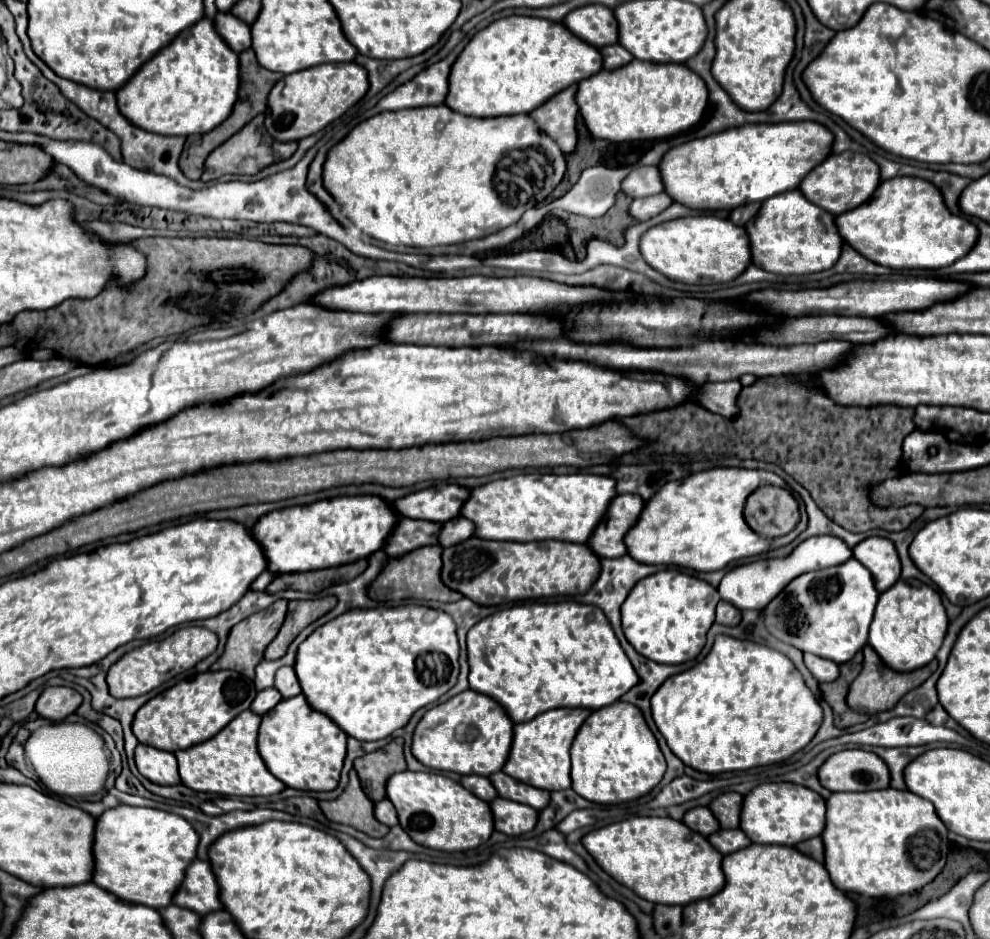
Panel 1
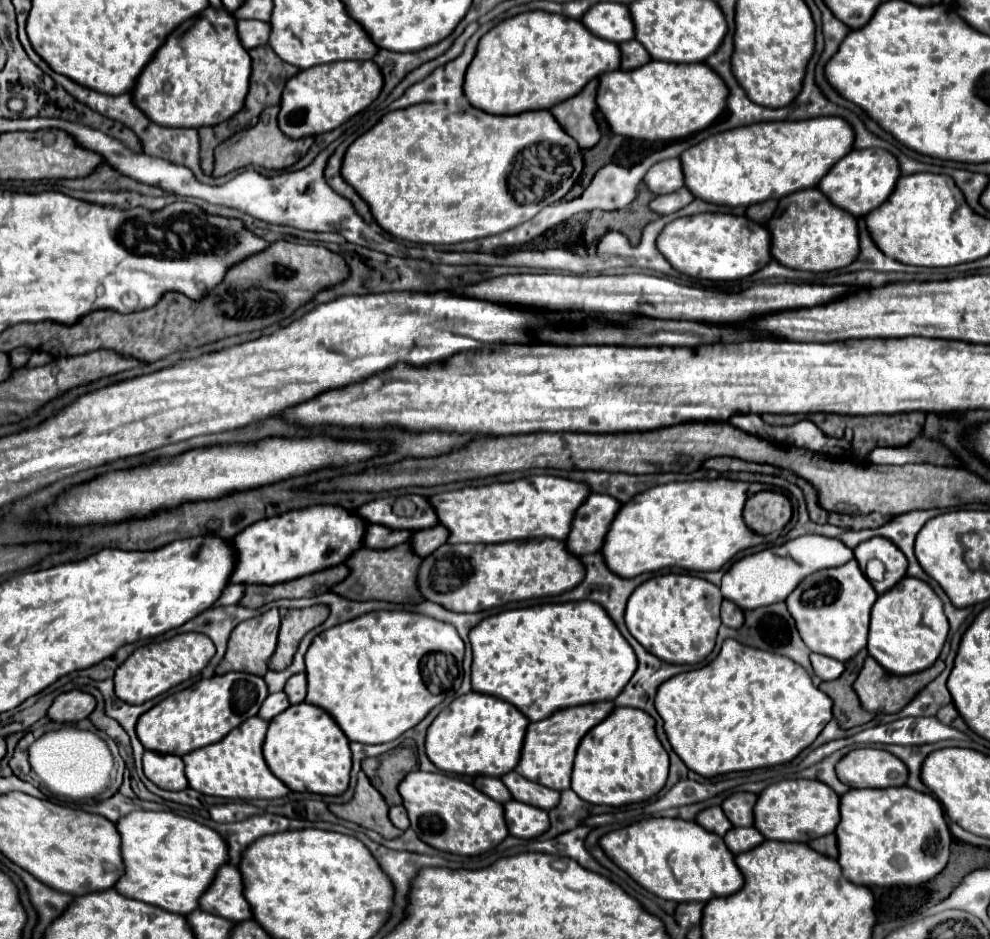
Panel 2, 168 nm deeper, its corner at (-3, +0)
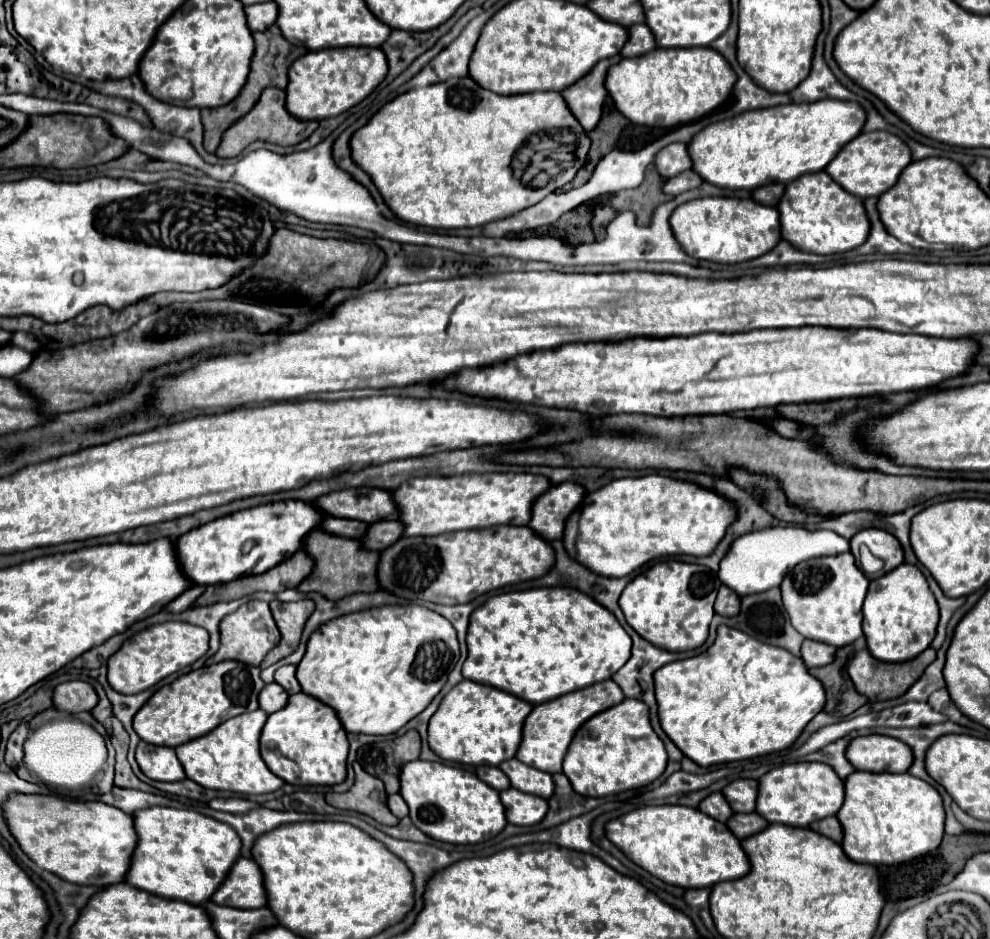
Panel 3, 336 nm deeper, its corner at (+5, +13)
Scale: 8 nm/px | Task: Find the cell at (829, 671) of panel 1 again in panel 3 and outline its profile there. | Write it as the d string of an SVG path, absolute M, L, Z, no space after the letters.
M804 640L802 644L802 660L808 668L830 664L834 660L834 654L836 654L834 646L818 640Z

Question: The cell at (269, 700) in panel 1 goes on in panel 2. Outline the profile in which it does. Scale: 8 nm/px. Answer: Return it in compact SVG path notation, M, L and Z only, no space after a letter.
M284 691L272 693L272 695L268 695L266 701L262 703L258 715L260 715L264 721L272 721L276 715L280 715L282 711L286 711L288 707L290 707L290 701L288 701L288 697L286 697Z

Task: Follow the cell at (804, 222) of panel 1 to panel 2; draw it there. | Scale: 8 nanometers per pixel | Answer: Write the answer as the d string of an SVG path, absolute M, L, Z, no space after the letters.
M802 189L780 199L778 211L768 221L772 255L778 263L800 271L834 271L850 265L860 253L858 221L852 213L836 207L820 189Z

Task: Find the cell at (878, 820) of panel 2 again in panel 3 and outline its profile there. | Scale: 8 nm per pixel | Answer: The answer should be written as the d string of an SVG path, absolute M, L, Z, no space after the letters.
M852 772L844 780L846 798L836 814L842 824L842 850L852 862L896 866L936 850L944 836L942 798L928 782L910 774Z

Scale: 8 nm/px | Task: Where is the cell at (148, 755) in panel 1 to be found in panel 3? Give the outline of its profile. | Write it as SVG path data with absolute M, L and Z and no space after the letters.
M140 742L136 748L136 762L140 770L152 780L178 782L186 778L174 748L168 746L154 746L148 742Z

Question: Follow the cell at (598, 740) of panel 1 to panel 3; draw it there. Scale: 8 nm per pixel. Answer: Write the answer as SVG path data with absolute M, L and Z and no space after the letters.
M626 698L580 726L564 756L564 774L576 792L600 798L652 784L664 772L666 762L668 754L650 726L648 706Z

